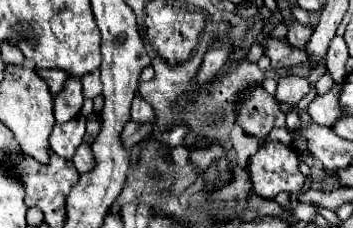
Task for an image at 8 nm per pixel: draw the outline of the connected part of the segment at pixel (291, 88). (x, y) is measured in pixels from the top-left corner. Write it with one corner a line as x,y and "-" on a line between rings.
285,76
279,80
277,84
277,92
275,98
283,104
289,106
297,106
301,98
305,98
311,90
311,84
307,78
299,78
299,76

